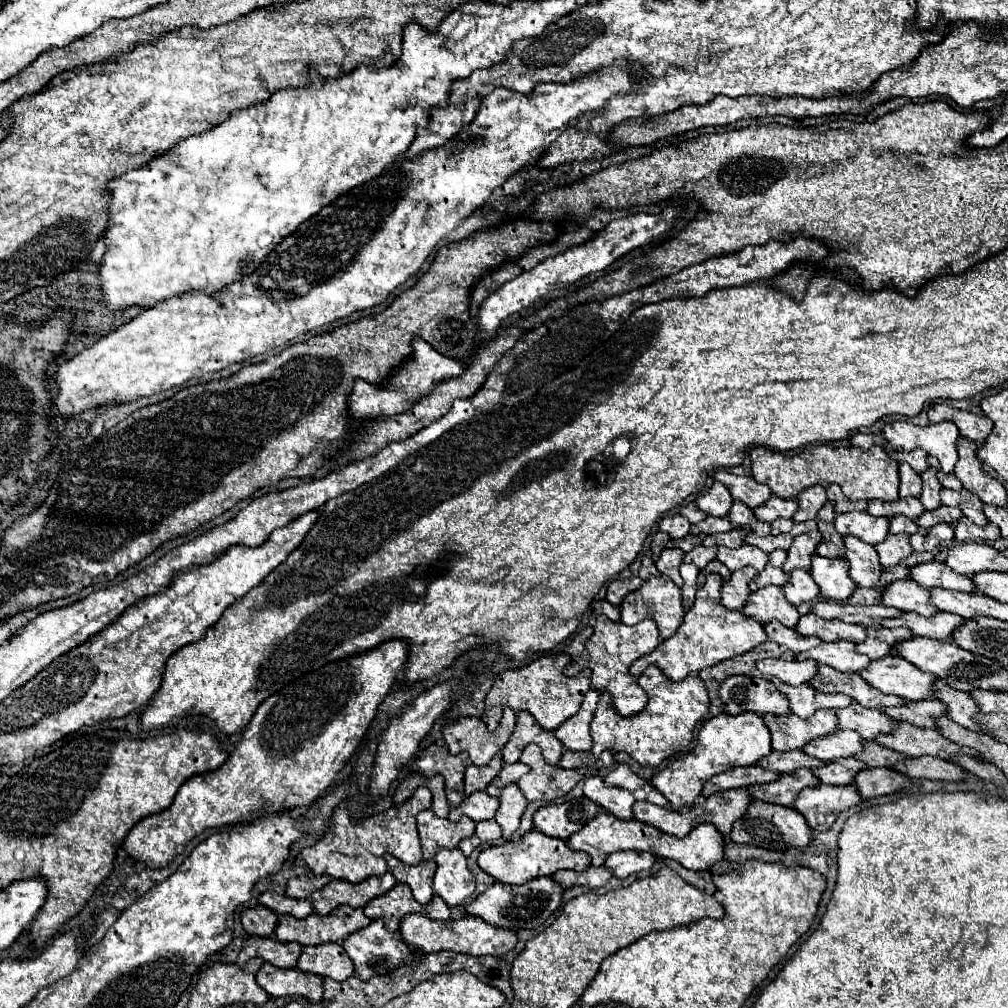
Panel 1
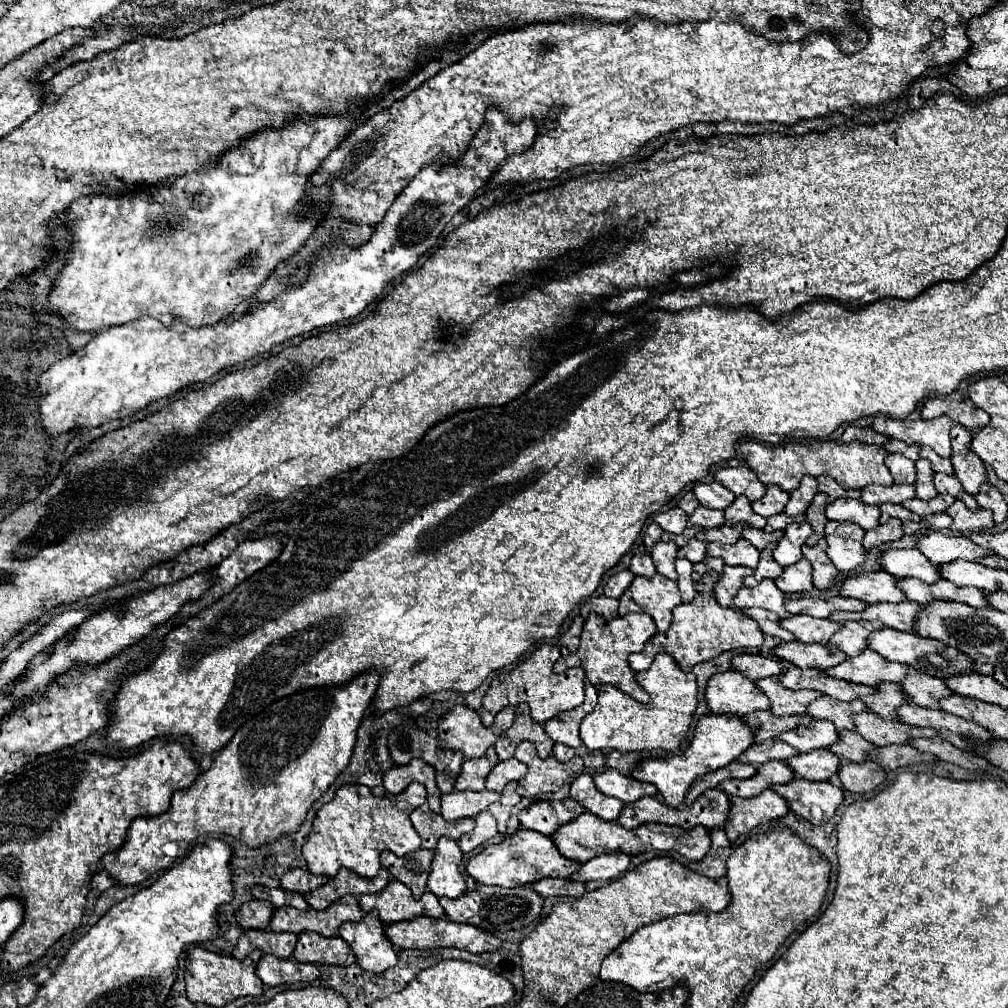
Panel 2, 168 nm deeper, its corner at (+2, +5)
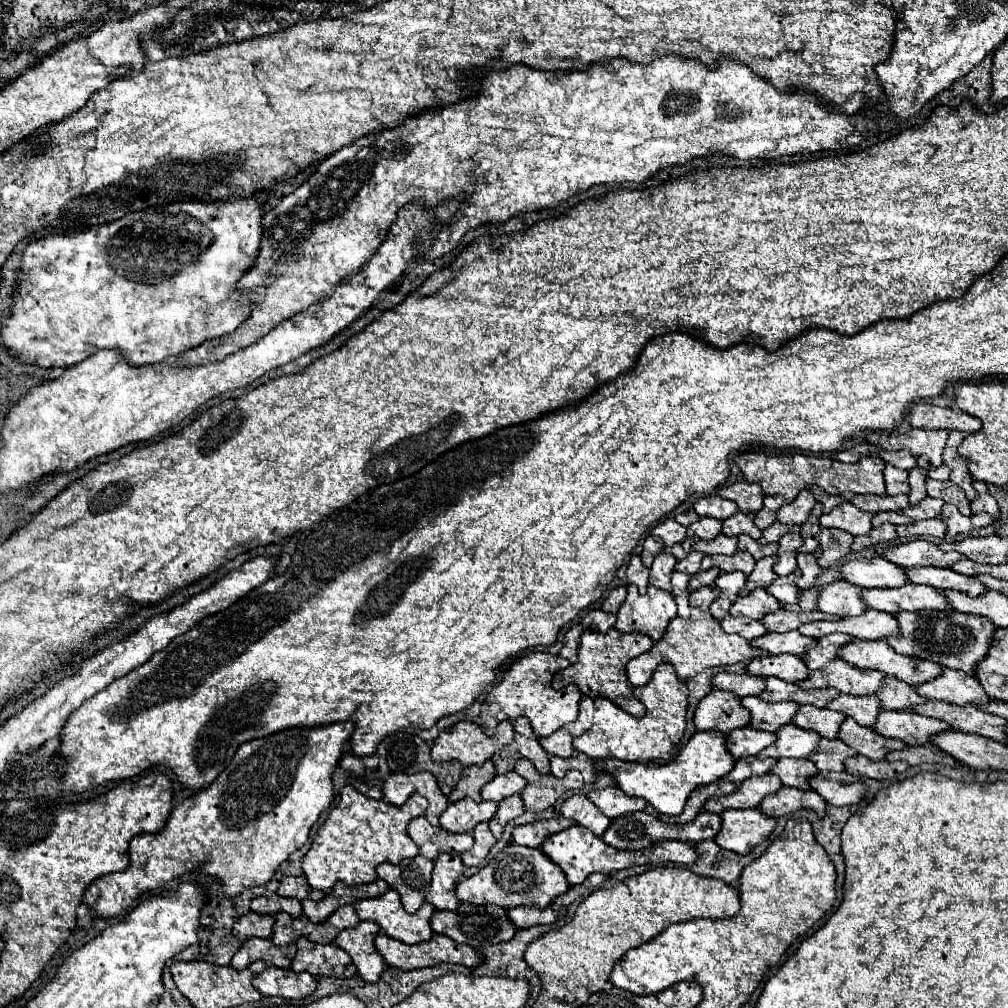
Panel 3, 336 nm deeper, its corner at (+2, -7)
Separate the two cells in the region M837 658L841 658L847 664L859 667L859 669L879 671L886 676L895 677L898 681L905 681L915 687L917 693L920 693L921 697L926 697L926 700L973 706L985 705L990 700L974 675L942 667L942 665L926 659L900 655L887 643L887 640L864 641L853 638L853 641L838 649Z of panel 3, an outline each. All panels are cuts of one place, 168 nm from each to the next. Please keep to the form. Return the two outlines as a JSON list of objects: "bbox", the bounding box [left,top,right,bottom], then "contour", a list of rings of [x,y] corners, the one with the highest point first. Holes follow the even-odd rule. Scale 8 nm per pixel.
[{"bbox":[837,638,942,688],"contour":[[[853,638],[853,641],[838,649],[837,658],[859,669],[882,672],[915,688],[935,679],[942,669],[942,665],[933,661],[900,655],[887,640],[864,641]]]},{"bbox":[916,667,990,706],"contour":[[[942,667],[935,679],[917,685],[916,691],[926,700],[945,701],[954,705],[980,706],[990,700],[974,675],[947,667]]]}]

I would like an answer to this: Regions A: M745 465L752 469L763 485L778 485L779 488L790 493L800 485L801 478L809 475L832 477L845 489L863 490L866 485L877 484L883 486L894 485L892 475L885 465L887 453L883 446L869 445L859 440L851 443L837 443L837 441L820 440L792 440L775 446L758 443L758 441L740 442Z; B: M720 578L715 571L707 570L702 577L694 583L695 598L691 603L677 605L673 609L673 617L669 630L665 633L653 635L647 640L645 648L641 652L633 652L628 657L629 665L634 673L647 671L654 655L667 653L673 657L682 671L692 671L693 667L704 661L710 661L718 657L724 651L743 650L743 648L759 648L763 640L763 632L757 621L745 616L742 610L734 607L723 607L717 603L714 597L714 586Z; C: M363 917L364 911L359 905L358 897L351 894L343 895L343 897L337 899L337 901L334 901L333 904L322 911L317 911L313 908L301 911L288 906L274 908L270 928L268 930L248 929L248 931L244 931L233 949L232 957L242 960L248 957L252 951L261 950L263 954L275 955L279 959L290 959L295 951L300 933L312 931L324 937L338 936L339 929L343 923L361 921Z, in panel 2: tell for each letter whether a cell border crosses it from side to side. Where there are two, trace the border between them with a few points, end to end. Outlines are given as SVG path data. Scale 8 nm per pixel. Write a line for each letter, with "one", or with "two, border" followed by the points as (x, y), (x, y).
A: one
B: one
C: two, border (269, 929), (293, 932), (297, 935)

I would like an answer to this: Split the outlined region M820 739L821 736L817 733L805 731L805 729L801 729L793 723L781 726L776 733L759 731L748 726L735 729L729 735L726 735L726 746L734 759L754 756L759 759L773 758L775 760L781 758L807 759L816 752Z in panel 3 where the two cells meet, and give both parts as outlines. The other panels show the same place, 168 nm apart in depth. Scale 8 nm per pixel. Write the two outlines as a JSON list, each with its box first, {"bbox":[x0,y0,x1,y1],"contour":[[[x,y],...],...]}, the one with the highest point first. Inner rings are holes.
[{"bbox":[756,725,821,759],"contour":[[[783,725],[776,732],[777,740],[756,755],[759,759],[781,758],[807,759],[816,752],[821,736],[813,731],[805,731],[793,725]]]},{"bbox":[726,726,777,759],"contour":[[[748,726],[735,729],[726,735],[726,746],[734,759],[741,759],[756,756],[763,749],[773,745],[775,740],[777,740],[776,733],[759,731]]]}]

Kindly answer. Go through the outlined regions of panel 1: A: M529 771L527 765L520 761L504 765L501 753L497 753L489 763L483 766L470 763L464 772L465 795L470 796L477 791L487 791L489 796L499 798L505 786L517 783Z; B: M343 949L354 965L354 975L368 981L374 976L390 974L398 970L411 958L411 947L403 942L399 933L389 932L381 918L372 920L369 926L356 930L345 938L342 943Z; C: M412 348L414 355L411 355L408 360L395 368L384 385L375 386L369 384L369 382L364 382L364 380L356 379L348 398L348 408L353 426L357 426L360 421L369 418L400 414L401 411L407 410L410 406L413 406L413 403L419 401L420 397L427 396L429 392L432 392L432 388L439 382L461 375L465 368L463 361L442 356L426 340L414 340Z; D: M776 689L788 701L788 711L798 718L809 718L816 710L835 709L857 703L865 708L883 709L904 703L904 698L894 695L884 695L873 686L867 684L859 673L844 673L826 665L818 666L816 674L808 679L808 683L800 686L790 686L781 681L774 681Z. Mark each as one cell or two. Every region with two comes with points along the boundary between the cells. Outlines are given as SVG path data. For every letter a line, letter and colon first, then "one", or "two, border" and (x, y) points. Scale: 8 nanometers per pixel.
A: two, border (503, 764), (496, 776), (486, 786), (486, 790)
B: one
C: one
D: two, border (807, 684), (825, 693), (842, 692), (854, 702)

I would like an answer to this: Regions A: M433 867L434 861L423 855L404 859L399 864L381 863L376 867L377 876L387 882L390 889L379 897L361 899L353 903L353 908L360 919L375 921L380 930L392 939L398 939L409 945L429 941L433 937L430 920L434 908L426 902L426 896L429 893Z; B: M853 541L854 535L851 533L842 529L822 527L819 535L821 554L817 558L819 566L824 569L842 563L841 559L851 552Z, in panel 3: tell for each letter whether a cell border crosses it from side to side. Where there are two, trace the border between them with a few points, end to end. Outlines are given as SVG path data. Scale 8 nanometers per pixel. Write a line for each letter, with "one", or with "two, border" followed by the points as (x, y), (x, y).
A: two, border (390, 888), (399, 895), (402, 906), (409, 913), (415, 912), (425, 902)
B: one

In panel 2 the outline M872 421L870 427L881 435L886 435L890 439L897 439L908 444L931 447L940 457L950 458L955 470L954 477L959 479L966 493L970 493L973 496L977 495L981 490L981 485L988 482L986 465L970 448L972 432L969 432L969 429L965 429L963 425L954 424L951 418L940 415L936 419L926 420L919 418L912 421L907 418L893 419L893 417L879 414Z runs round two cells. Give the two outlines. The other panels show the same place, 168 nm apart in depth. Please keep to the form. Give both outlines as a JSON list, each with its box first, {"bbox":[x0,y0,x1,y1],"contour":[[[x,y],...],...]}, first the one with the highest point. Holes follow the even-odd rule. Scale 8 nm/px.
[{"bbox":[870,414,954,458],"contour":[[[879,414],[872,421],[870,427],[890,439],[931,447],[940,457],[950,458],[952,455],[950,431],[954,421],[945,415],[931,420],[919,418],[912,421]]]},{"bbox":[950,424,987,495],"contour":[[[953,424],[950,431],[952,445],[951,462],[955,470],[954,477],[959,479],[966,493],[977,495],[981,485],[986,484],[987,468],[976,453],[971,451],[972,432],[963,425]]]}]

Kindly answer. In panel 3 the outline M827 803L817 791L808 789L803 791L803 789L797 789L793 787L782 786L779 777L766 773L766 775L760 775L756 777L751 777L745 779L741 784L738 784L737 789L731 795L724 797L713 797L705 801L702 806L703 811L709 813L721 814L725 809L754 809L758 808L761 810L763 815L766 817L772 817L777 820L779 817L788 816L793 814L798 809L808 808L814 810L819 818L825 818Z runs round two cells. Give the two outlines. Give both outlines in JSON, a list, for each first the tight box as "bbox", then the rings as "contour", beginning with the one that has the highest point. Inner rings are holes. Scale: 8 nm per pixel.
[{"bbox":[702,773,782,814],"contour":[[[766,773],[745,779],[738,784],[737,789],[731,795],[724,797],[713,797],[705,801],[702,806],[703,811],[721,814],[725,809],[754,809],[758,808],[761,801],[771,793],[777,793],[781,789],[782,783],[779,777]]]},{"bbox":[758,786,826,820],"contour":[[[782,786],[777,793],[766,796],[758,805],[758,810],[766,817],[777,820],[779,817],[793,814],[798,809],[808,808],[814,810],[819,818],[825,818],[826,806],[825,799],[817,791]]]}]

